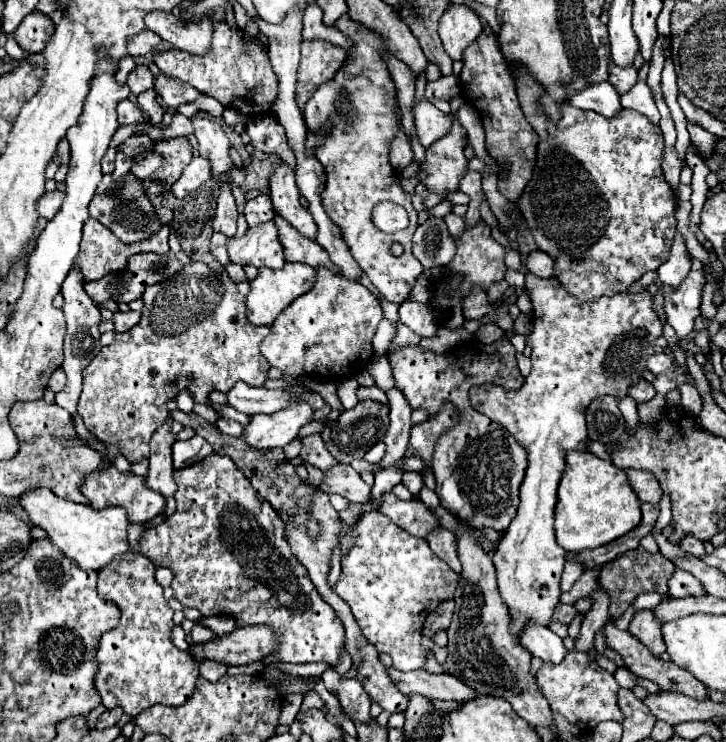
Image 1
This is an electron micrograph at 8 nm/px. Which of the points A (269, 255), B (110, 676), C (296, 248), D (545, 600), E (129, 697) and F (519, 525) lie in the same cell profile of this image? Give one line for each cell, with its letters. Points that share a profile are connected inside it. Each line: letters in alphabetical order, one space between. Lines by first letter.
A
B E
C
D F

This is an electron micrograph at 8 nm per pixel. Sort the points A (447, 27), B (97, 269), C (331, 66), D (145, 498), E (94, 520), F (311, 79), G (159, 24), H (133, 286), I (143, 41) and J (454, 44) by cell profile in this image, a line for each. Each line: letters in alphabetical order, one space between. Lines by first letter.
A J
B
C F
D
E
G
H
I

